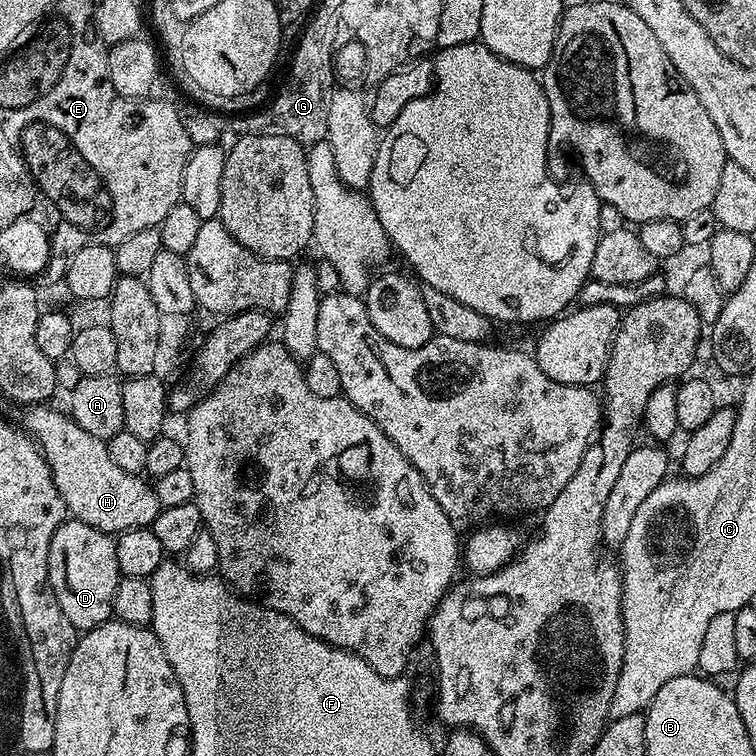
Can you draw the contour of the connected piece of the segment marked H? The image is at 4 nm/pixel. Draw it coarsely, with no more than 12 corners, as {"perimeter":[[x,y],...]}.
{"perimeter":[[25,407],[67,515],[109,534],[151,526],[155,487],[67,411]]}

